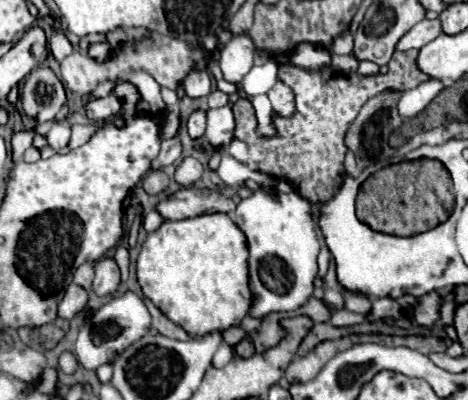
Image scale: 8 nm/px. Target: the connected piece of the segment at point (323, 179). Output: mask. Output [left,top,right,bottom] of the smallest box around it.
[232,51,428,205]

